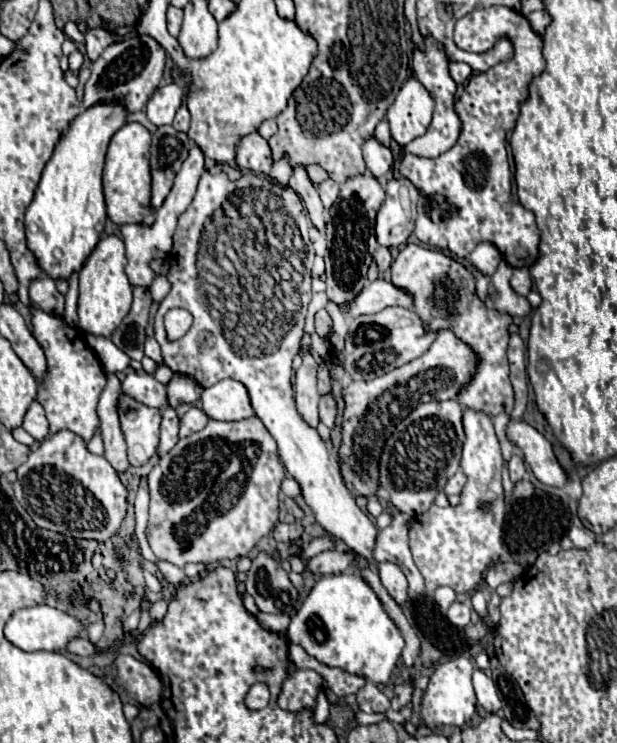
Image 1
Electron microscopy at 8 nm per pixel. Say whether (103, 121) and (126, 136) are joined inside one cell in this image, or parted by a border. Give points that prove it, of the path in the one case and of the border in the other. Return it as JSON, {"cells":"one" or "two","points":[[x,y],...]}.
{"cells":"two","points":[[107,214],[103,193],[105,157],[112,136],[126,123]]}

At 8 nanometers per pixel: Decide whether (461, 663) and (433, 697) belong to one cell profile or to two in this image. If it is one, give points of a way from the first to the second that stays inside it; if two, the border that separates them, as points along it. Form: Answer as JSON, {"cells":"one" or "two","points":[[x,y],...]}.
{"cells":"one","points":[[466,673],[434,700]]}

